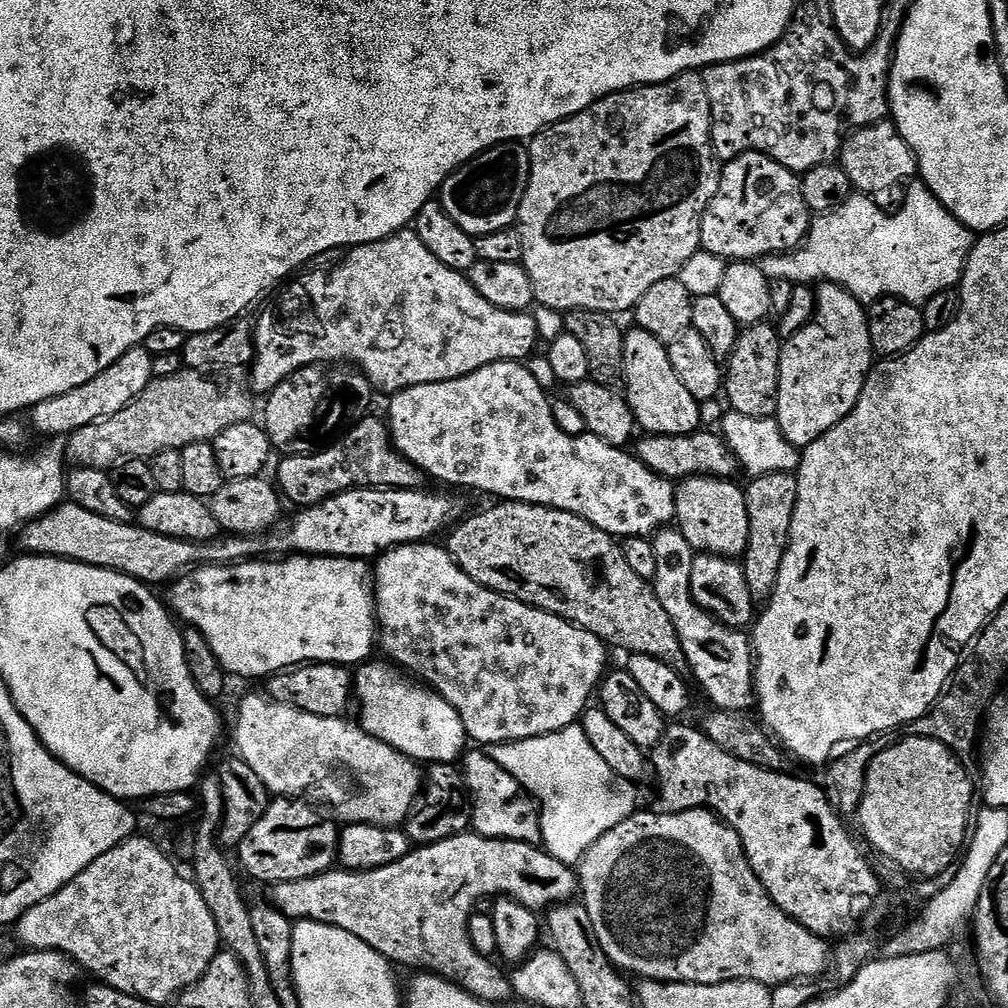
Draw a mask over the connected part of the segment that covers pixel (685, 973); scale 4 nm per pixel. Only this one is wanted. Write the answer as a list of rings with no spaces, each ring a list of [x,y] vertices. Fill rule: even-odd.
[[[691,808],[685,812],[669,812],[667,810],[661,811],[661,816],[656,812],[643,812],[637,810],[632,815],[627,816],[623,822],[618,826],[614,826],[614,830],[610,830],[606,834],[602,834],[602,838],[598,838],[598,842],[594,842],[594,846],[590,846],[590,850],[584,855],[584,859],[578,865],[578,892],[582,897],[584,908],[590,914],[590,922],[594,922],[594,934],[598,938],[598,942],[602,946],[602,950],[606,954],[606,958],[610,958],[610,962],[617,968],[617,970],[624,970],[628,964],[628,956],[632,960],[636,960],[636,965],[633,966],[632,972],[636,978],[643,978],[645,980],[659,980],[661,982],[671,982],[673,984],[720,984],[723,980],[753,980],[759,984],[766,984],[775,986],[777,984],[791,984],[793,982],[804,982],[809,978],[816,978],[812,976],[820,976],[827,970],[828,964],[830,968],[830,944],[827,939],[815,936],[810,930],[806,930],[806,926],[802,926],[794,918],[790,918],[785,912],[776,905],[768,896],[768,892],[762,886],[762,882],[754,874],[754,870],[750,866],[750,862],[744,853],[742,846],[742,838],[733,830],[730,825],[725,824],[715,812],[707,808]]]

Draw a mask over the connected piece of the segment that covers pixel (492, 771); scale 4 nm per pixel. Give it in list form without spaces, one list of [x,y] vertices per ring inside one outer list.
[[[484,750],[476,751],[480,752],[469,751],[462,760],[462,775],[472,805],[472,828],[479,835],[495,840],[517,840],[539,845],[542,840],[542,826],[535,799],[522,794],[519,782],[506,769],[498,766],[491,754]]]

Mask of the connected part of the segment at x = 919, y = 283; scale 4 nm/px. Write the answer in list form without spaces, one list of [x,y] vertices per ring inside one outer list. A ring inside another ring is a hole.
[[[923,182],[911,185],[904,208],[891,216],[883,212],[868,194],[854,194],[838,210],[817,215],[811,221],[807,237],[800,247],[781,256],[764,256],[758,261],[762,274],[773,282],[788,280],[794,286],[819,285],[821,282],[840,284],[851,296],[861,302],[875,302],[883,296],[898,296],[901,300],[923,306],[940,292],[951,292],[964,277],[968,256],[972,253],[974,234],[965,224],[958,222],[942,202]]]

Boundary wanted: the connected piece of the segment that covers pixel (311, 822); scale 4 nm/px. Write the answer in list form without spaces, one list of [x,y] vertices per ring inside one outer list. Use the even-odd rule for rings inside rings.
[[[295,798],[273,799],[239,846],[239,867],[265,886],[320,876],[337,863],[340,833],[337,821],[313,805]]]

